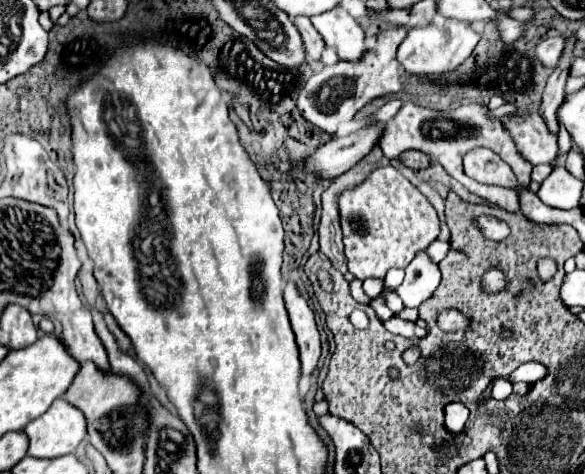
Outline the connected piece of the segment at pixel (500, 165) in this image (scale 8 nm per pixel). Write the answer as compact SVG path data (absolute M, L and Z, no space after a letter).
M474 148L464 156L464 172L484 184L516 184L508 164L488 148Z

